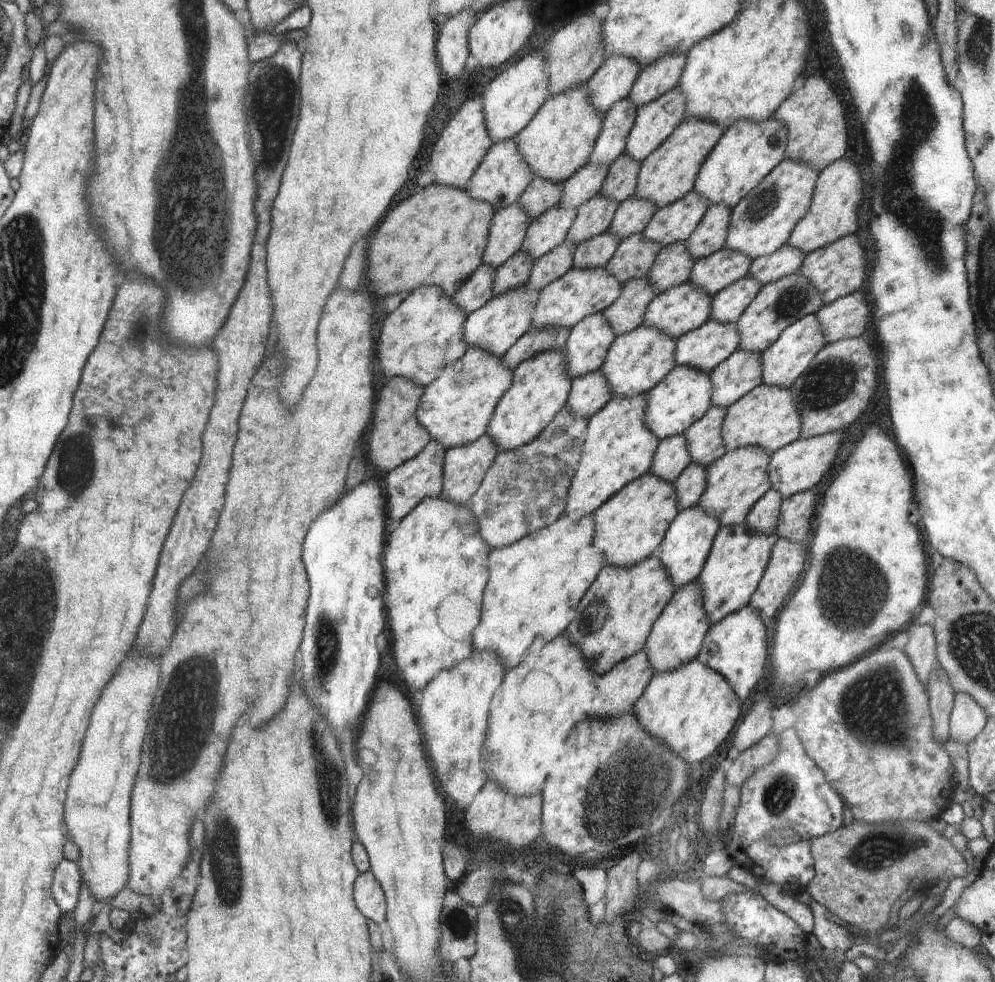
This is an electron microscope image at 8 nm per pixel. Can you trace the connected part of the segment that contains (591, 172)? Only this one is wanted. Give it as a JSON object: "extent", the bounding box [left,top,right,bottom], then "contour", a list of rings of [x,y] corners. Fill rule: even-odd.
{"extent":[560,160,608,208],"contour":[[[588,160],[570,178],[563,182],[563,195],[560,203],[577,208],[585,203],[586,199],[592,198],[601,192],[608,167]]]}

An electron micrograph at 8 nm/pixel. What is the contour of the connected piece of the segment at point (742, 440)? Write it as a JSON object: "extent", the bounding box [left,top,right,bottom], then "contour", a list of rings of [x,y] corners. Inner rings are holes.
{"extent":[722,384,803,454],"contour":[[[767,384],[755,386],[726,409],[722,433],[728,451],[753,446],[762,447],[772,454],[792,441],[798,441],[803,432],[800,410],[789,387]]]}

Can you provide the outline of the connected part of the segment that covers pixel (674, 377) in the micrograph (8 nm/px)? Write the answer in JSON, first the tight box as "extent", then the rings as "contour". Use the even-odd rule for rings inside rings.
{"extent":[645,365,713,439],"contour":[[[676,365],[658,385],[649,390],[645,423],[660,439],[683,432],[706,416],[713,404],[710,373],[688,365]]]}

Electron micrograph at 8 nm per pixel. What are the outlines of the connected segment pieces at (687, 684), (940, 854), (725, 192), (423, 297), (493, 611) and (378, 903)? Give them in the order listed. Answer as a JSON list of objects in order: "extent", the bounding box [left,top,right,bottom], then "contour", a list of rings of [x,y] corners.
[{"extent":[632,658,742,764],"contour":[[[693,658],[675,669],[654,674],[632,712],[649,733],[661,738],[676,754],[694,764],[710,756],[726,740],[726,736],[730,734],[730,730],[742,714],[740,710],[740,697],[727,678],[697,658]]]},{"extent":[806,821,968,930],"contour":[[[853,821],[849,827],[826,833],[823,837],[814,838],[811,850],[814,855],[815,878],[806,887],[814,901],[825,906],[834,916],[842,918],[850,926],[862,930],[880,930],[888,924],[891,906],[914,881],[916,886],[927,883],[929,878],[940,876],[951,881],[962,879],[968,866],[962,854],[956,851],[951,841],[939,836],[930,823],[905,821],[892,823],[885,821],[878,825],[869,825],[862,821]]]},{"extent":[695,116,788,209],"contour":[[[774,116],[760,122],[750,119],[736,121],[726,128],[722,140],[715,146],[716,154],[712,154],[708,162],[703,162],[704,170],[699,170],[700,182],[695,182],[695,191],[704,195],[710,206],[722,203],[734,209],[740,200],[786,158],[788,134],[787,126]]]},{"extent":[379,286,469,385],"contour":[[[420,286],[384,322],[380,330],[379,364],[386,377],[404,377],[417,385],[430,385],[443,368],[464,356],[469,348],[464,338],[468,314],[439,286]]]},{"extent":[475,513,607,668],"contour":[[[593,513],[575,521],[564,515],[514,545],[490,550],[492,574],[484,593],[484,618],[480,618],[480,630],[475,636],[480,650],[500,654],[512,668],[538,634],[549,641],[574,620],[580,598],[607,565],[603,552],[594,545],[595,529]]]},{"extent":[356,869,387,923],"contour":[[[368,869],[356,877],[356,906],[367,917],[368,921],[375,923],[386,920],[387,899],[383,887]]]}]

